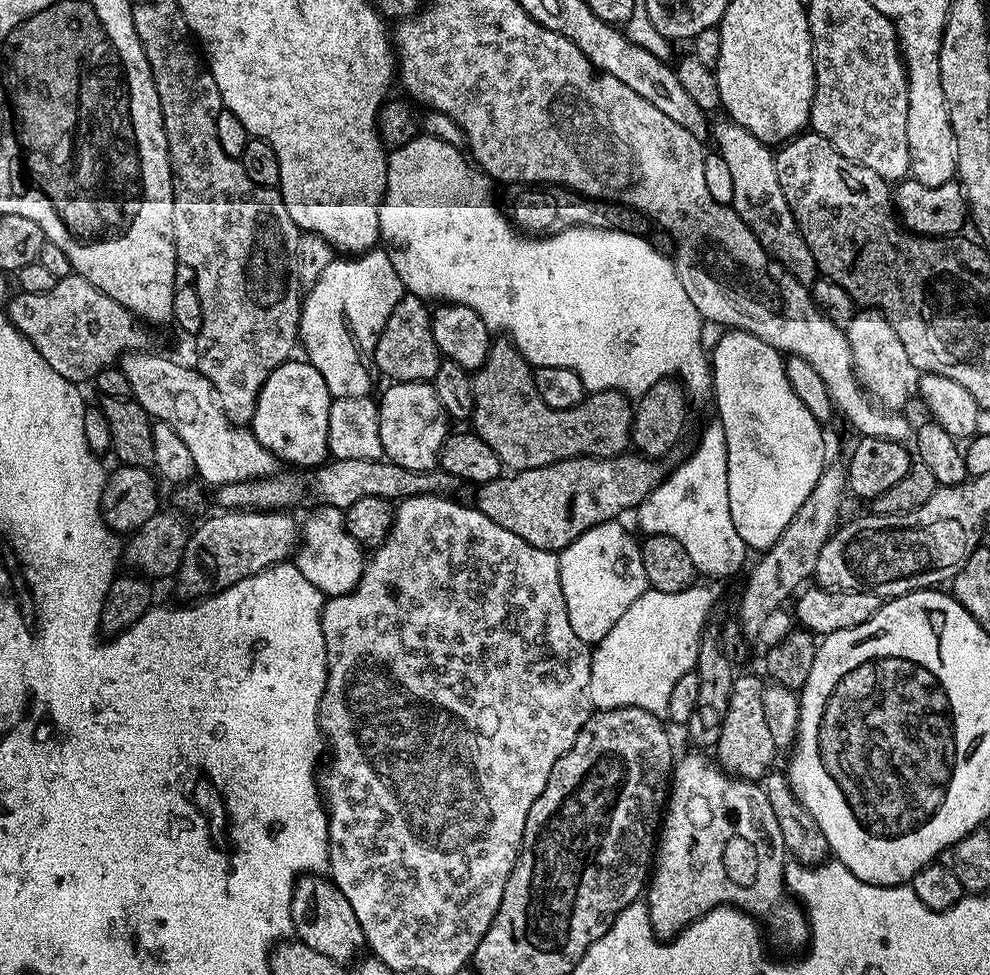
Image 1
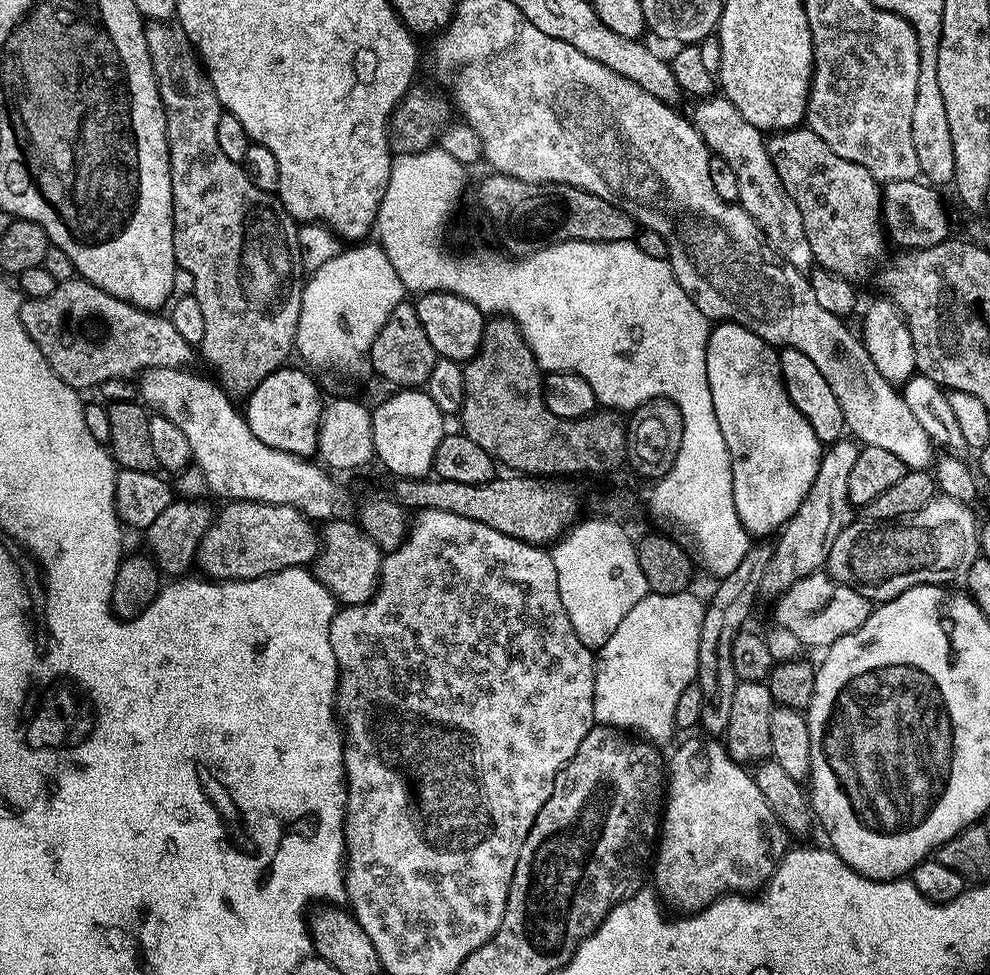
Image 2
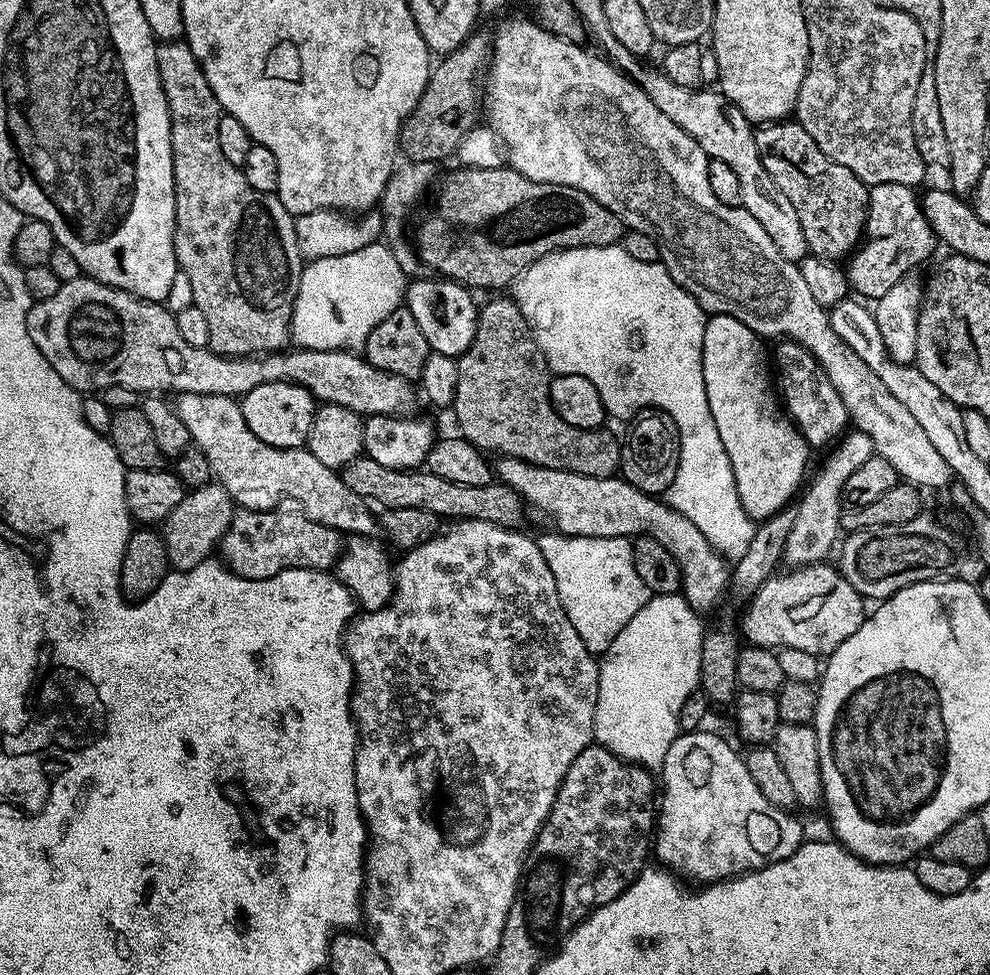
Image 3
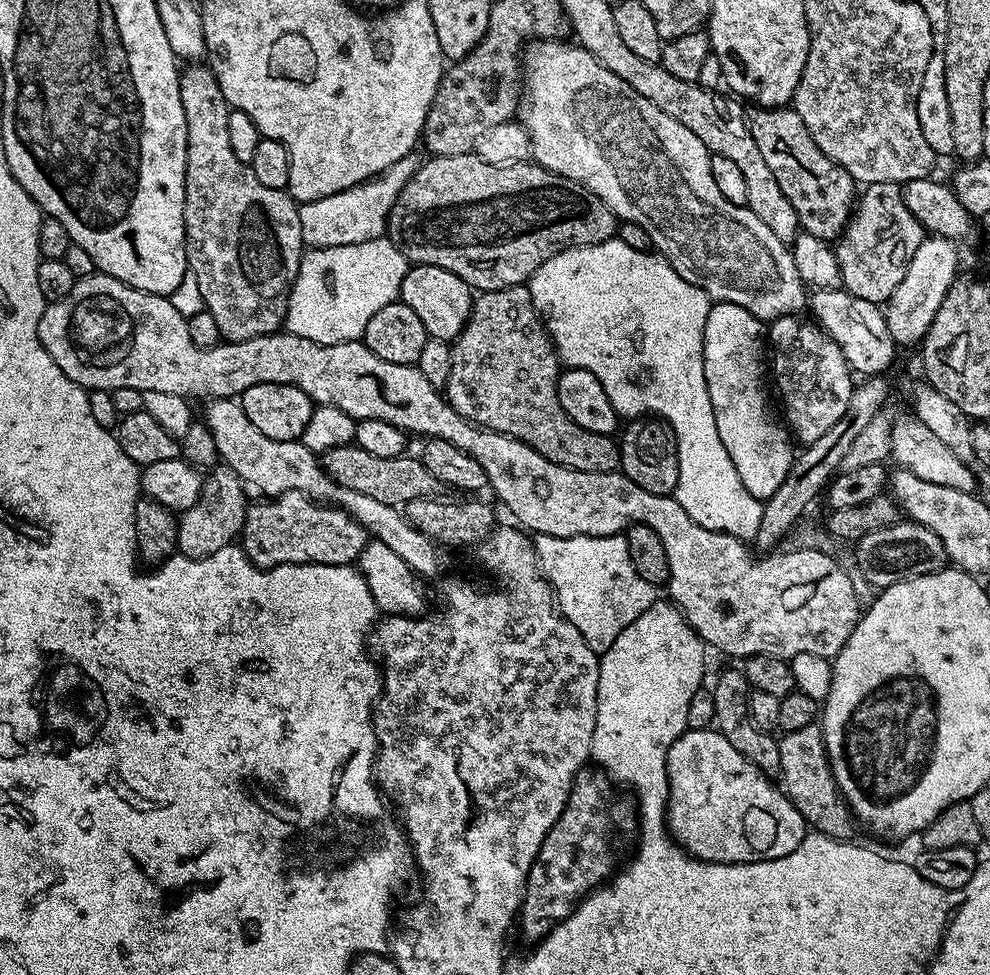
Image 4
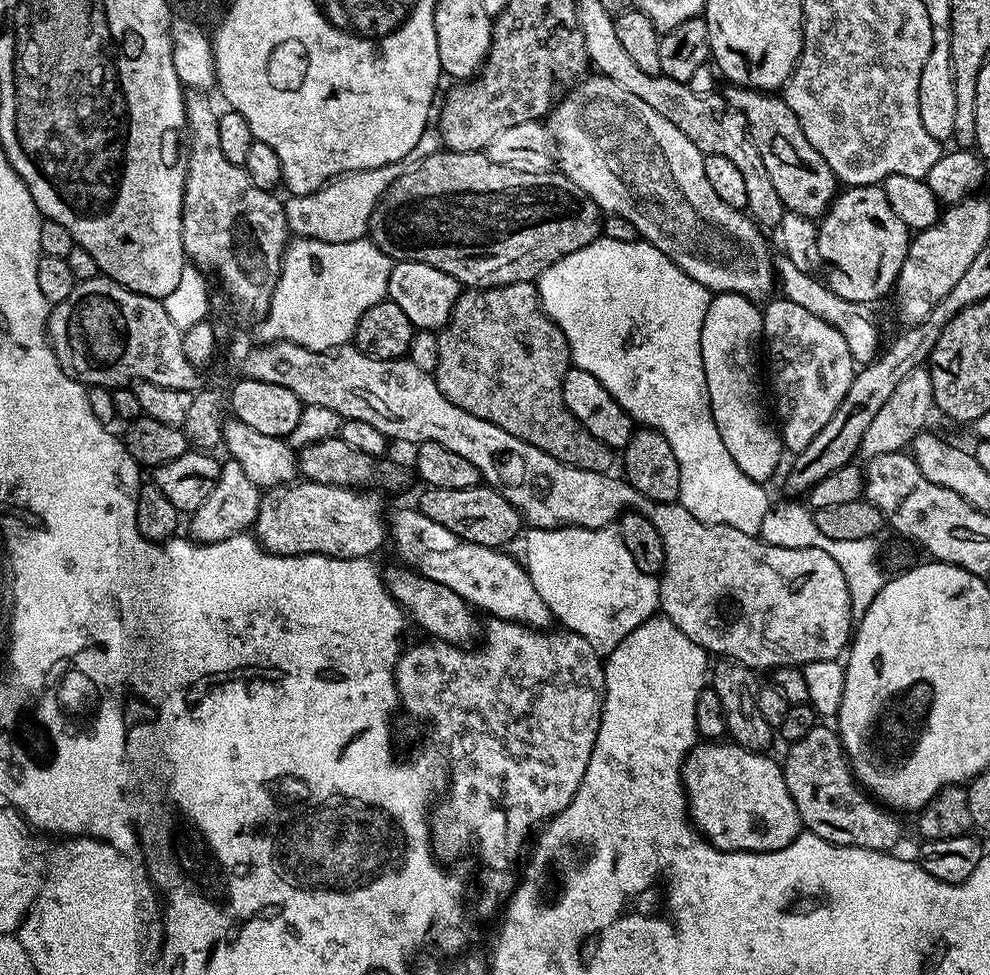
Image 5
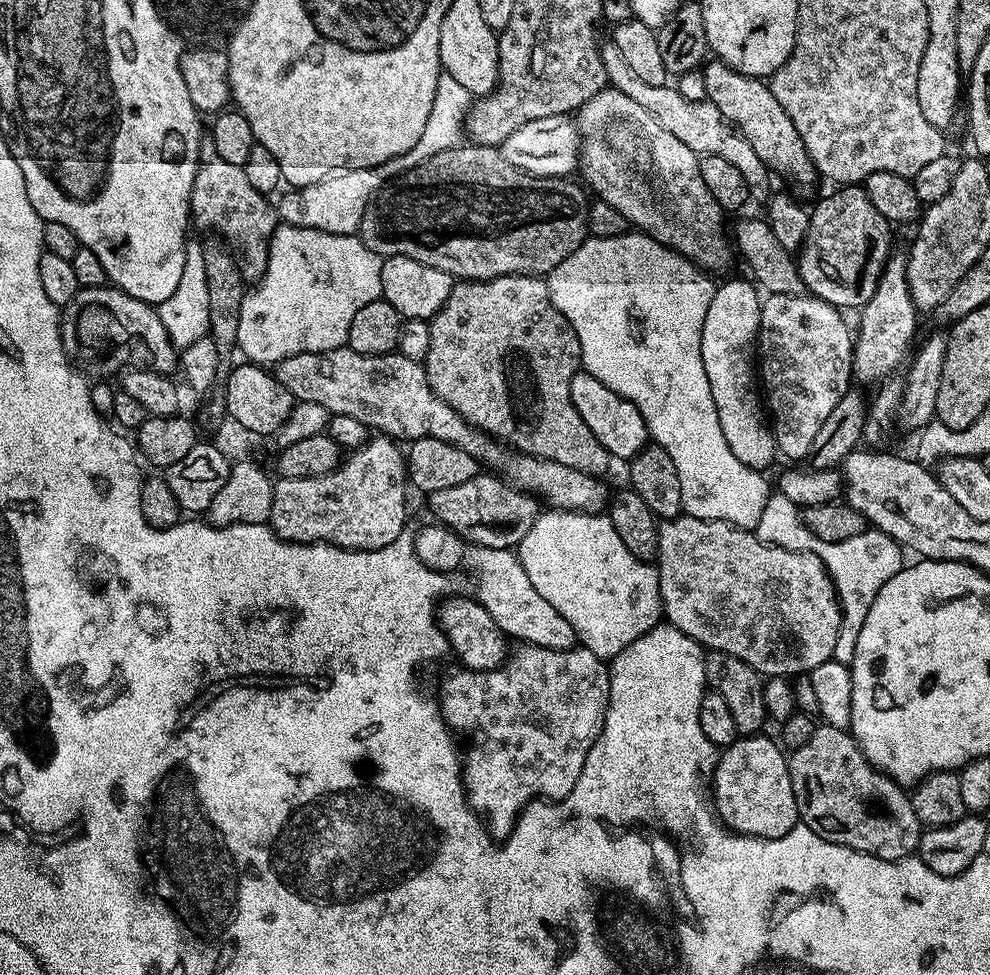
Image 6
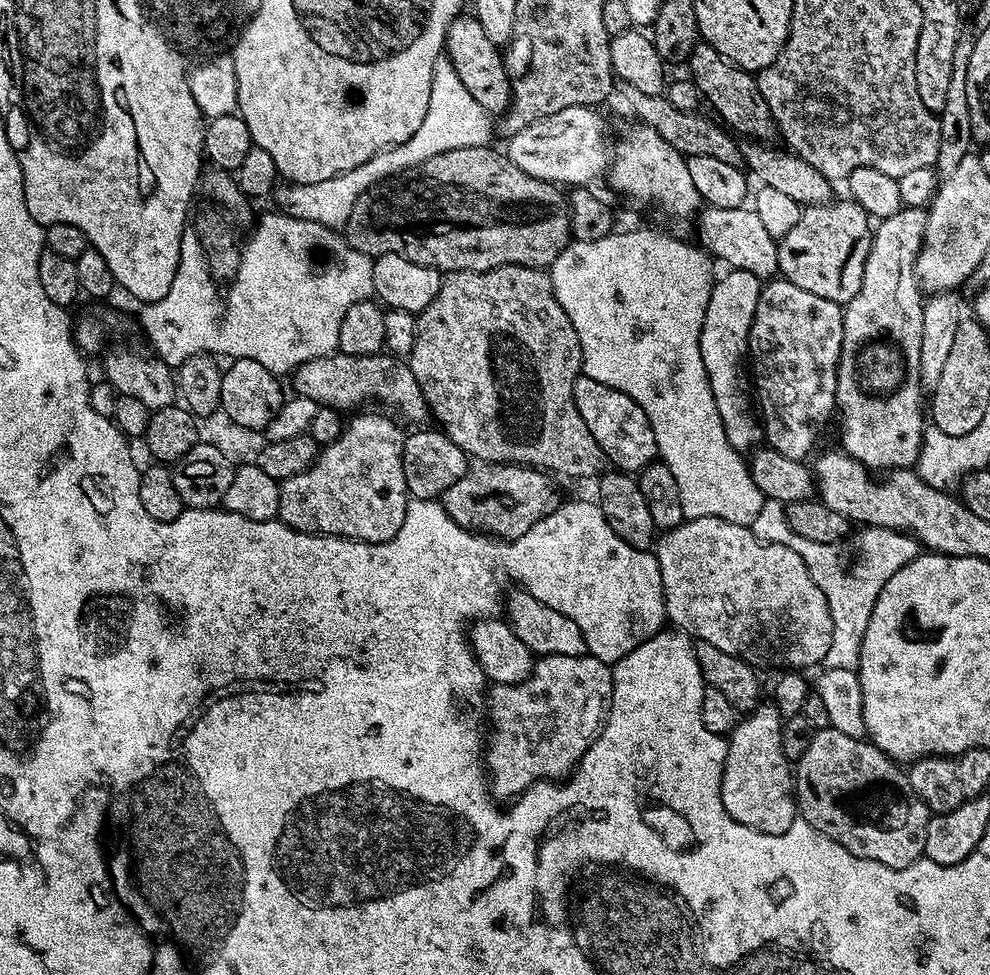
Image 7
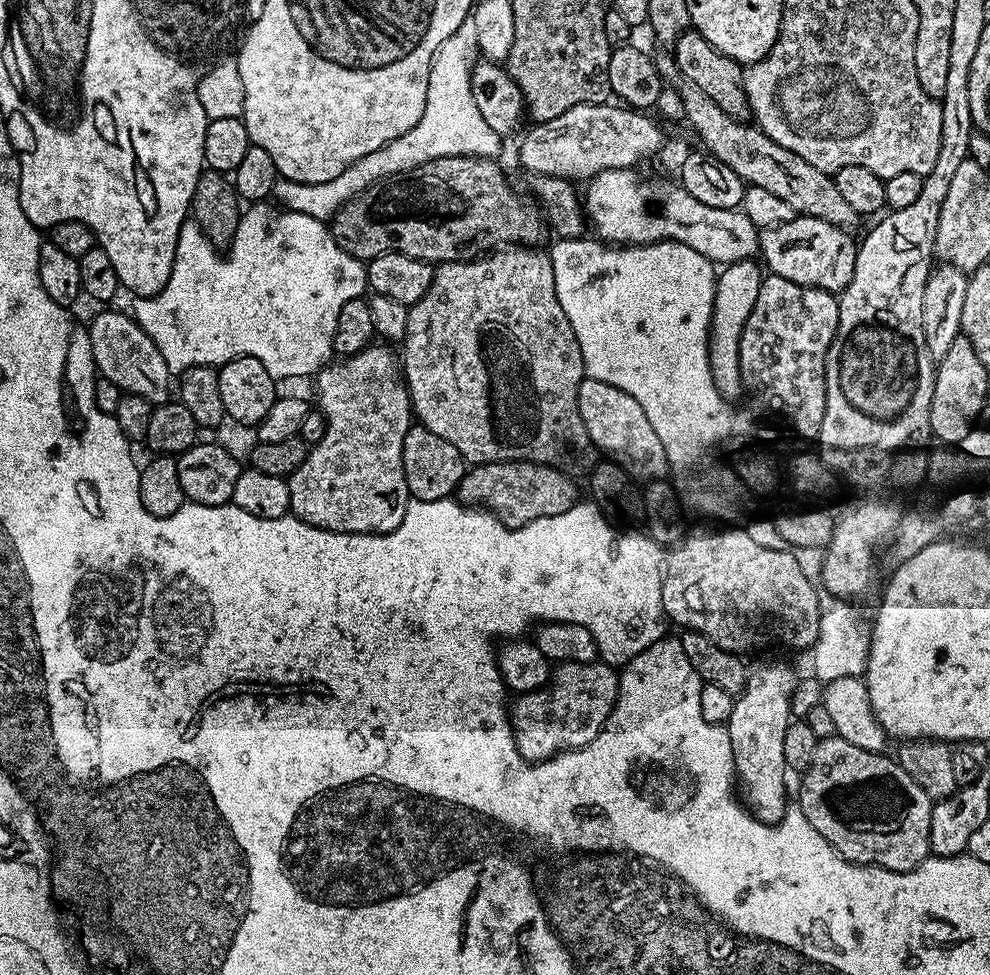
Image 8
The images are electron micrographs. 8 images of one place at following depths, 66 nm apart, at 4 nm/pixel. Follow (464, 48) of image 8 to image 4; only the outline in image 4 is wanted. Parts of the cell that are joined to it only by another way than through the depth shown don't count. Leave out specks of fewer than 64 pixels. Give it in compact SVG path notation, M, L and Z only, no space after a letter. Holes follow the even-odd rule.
M416 158L394 162L386 171L364 184L326 198L300 204L296 209L296 225L300 231L300 243L309 249L354 246L358 242L379 240L388 227L388 215L406 181L419 170L421 161Z

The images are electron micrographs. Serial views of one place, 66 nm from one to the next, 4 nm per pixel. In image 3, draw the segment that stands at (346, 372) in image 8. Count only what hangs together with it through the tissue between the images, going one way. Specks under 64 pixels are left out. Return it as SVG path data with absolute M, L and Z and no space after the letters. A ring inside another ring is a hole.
M277 506L264 512L233 511L232 521L218 545L228 571L245 580L265 580L291 568L326 570L340 559L341 551L341 533L311 521L296 506Z

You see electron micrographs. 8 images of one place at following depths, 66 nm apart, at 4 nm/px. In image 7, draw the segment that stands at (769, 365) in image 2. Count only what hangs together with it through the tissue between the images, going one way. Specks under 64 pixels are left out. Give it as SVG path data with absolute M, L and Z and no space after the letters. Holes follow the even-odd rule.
M734 268L725 273L712 286L710 302L706 306L706 318L702 322L700 349L726 438L737 453L748 454L764 440L764 429L754 411L754 400L750 395L750 376L746 371L748 339L754 322L754 312L758 310L762 280L754 273L742 269Z

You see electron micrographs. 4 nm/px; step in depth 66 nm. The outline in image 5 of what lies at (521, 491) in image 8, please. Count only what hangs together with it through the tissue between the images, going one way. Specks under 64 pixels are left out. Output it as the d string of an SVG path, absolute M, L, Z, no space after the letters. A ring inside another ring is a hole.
M483 483L475 484L466 490L442 490L441 488L425 487L420 496L418 510L430 518L430 522L438 522L450 530L450 534L458 534L466 542L474 542L478 546L503 549L516 535L522 532L522 517L520 511L500 492L485 486Z

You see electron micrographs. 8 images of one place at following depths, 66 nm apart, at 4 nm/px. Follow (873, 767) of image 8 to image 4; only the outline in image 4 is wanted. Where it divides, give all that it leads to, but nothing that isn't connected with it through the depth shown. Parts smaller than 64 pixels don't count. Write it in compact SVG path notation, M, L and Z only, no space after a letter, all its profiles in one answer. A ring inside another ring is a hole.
M819 723L802 726L802 730L785 732L780 741L779 783L791 800L798 814L802 814L809 829L815 830L835 840L851 841L854 817L848 803L841 796L824 745L824 735ZM781 780L781 781L780 781ZM784 783L784 784L783 784Z

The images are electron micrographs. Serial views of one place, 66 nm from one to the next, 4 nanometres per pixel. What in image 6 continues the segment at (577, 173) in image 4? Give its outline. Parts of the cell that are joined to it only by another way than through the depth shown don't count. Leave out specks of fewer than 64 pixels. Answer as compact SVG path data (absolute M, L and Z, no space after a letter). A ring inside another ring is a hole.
M614 87L603 88L598 94L594 94L594 98L590 98L590 102L586 102L582 107L575 113L574 119L576 126L580 130L580 162L578 165L579 171L584 171L584 176L588 179L587 187L597 192L599 199L608 203L610 206L618 210L618 212L628 219L629 225L633 229L639 230L647 235L653 236L659 244L664 244L668 248L672 248L678 254L682 254L687 260L692 260L699 266L707 270L709 273L717 274L716 272L724 272L732 264L732 254L734 256L734 244L728 236L724 233L724 216L722 211L722 205L712 196L710 190L707 188L703 181L702 174L700 173L700 160L698 156L693 153L689 146L685 143L680 142L678 138L670 134L670 131L666 130L665 127L658 122L657 118L654 118L653 114L650 114L649 110L646 110L643 106L638 106L634 102L634 98L630 98L626 94L622 94L619 90Z

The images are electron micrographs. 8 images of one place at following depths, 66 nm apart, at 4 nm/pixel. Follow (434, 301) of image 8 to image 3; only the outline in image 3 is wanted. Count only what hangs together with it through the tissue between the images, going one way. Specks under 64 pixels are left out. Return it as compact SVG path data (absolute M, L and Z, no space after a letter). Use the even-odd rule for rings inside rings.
M507 299L505 300L492 300L485 308L483 305L479 309L474 338L466 351L456 360L458 380L451 411L456 412L456 424L460 427L459 435L485 454L496 452L495 454L500 456L513 456L525 460L534 466L586 474L590 478L617 475L620 466L621 441L617 437L615 440L610 433L604 432L603 427L570 426L554 415L542 380L540 384L540 372L532 361L533 353L530 351L529 341L516 340L520 328L522 332L520 313Z

